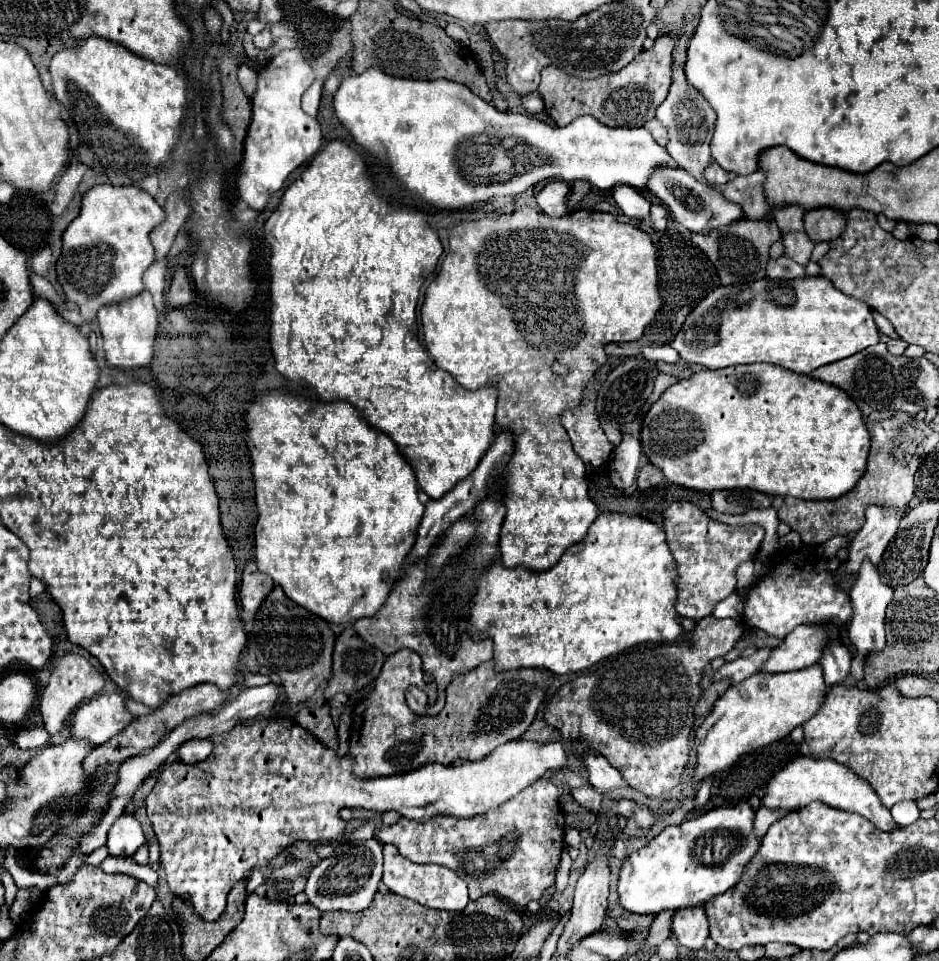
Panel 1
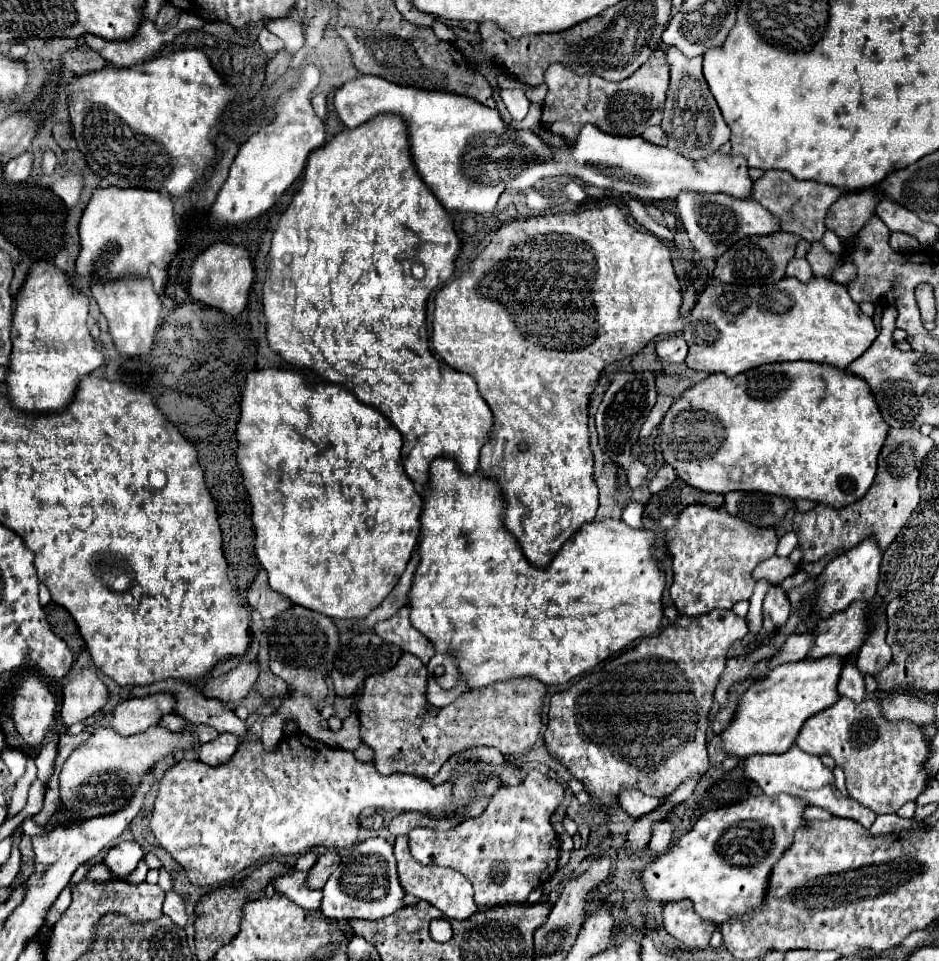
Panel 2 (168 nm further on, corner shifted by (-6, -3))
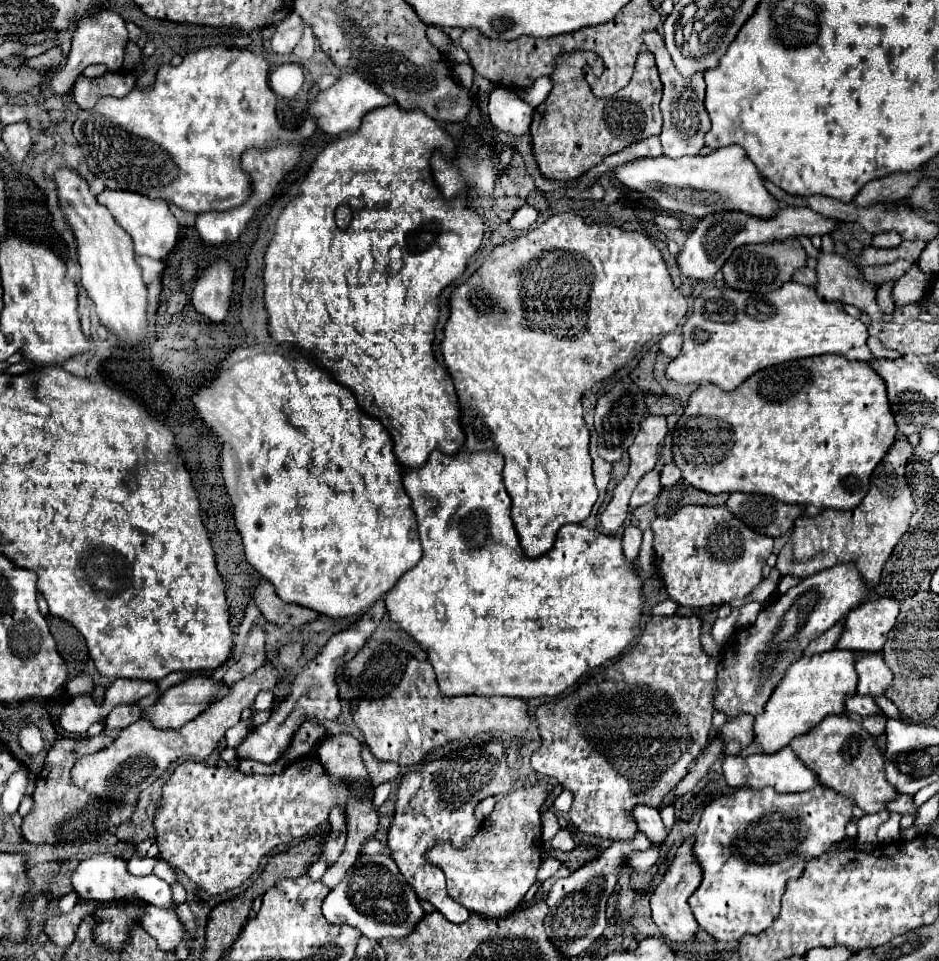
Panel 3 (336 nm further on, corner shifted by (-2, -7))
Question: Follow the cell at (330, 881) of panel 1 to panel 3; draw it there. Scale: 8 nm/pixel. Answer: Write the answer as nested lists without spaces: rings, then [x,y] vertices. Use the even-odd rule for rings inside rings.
[[[361,855],[345,873],[341,883],[329,891],[323,901],[323,917],[333,925],[357,927],[369,939],[403,939],[423,917],[423,909],[411,885],[399,873],[395,861],[387,855]]]

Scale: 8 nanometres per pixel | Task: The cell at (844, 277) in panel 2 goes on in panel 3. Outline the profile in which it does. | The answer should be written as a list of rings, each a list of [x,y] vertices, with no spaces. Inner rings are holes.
[[[897,259],[891,265],[877,265],[877,267],[863,267],[861,277],[865,277],[867,281],[871,281],[873,285],[883,285],[887,281],[897,281],[907,269],[911,267],[911,261],[905,259]]]

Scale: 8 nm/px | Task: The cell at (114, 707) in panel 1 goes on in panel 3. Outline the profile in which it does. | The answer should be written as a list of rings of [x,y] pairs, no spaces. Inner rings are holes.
[[[191,677],[169,687],[153,705],[143,709],[143,719],[157,729],[179,729],[207,709],[219,687],[221,683],[215,683],[209,677]]]

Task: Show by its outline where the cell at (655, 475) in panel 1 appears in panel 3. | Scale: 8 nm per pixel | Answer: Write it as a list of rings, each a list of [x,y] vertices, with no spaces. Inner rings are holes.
[[[673,463],[663,467],[663,471],[661,471],[661,485],[663,485],[663,487],[675,485],[679,479],[681,479],[681,473],[679,473],[679,469],[677,469]]]

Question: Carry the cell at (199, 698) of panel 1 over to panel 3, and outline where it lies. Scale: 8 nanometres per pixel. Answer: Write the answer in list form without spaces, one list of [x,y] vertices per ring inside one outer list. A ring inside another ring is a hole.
[[[251,629],[245,653],[233,667],[227,669],[227,673],[223,675],[223,683],[231,687],[239,679],[255,673],[263,663],[265,663],[265,633],[261,629]]]

